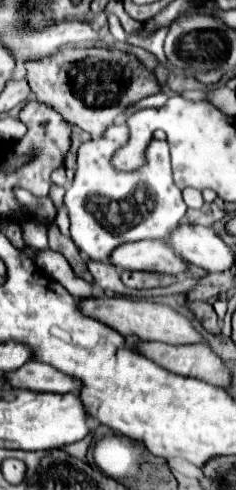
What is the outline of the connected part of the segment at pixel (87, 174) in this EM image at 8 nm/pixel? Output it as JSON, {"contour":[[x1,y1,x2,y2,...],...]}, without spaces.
{"contour":[[127,124,109,126,99,138,87,140,77,152,77,172,65,194,71,220,71,238,81,252,93,260,107,260,113,248,145,238,165,238,185,216,181,190,173,182,169,146,165,140,151,140,145,162,137,170,123,172,113,168,113,154,129,140]]}

